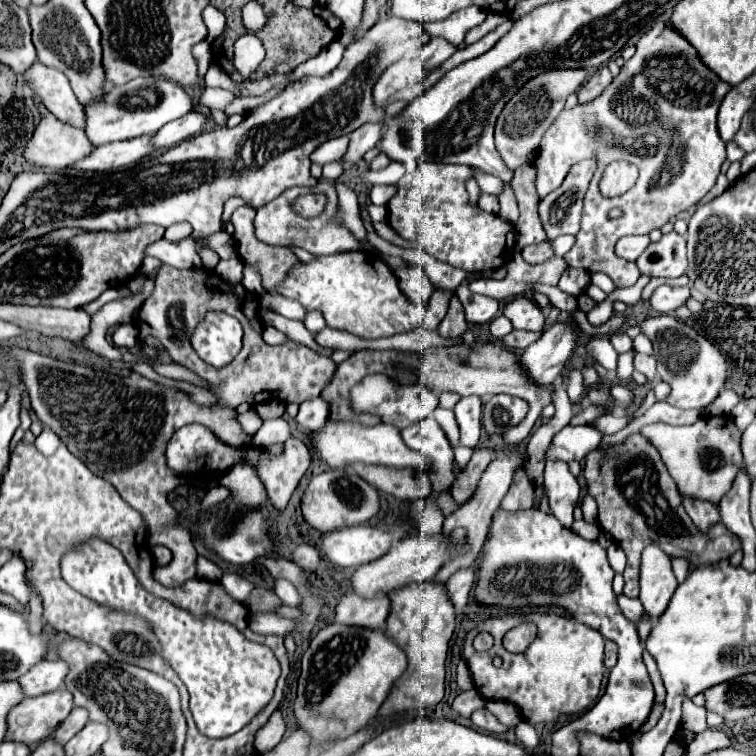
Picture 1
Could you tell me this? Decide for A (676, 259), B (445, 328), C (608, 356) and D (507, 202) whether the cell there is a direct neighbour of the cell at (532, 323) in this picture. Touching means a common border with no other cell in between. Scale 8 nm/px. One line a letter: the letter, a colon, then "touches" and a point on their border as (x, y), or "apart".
A: apart
B: apart
C: apart
D: apart

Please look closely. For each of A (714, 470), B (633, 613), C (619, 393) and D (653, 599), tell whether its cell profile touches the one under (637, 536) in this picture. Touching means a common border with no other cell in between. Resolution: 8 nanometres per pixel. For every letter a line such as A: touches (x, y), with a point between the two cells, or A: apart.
A: touches (661, 460)
B: touches (628, 596)
C: apart
D: touches (640, 562)

